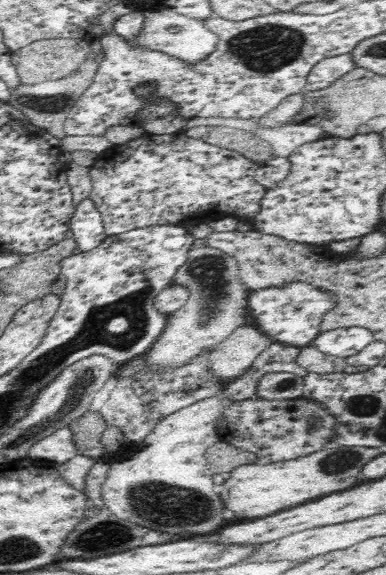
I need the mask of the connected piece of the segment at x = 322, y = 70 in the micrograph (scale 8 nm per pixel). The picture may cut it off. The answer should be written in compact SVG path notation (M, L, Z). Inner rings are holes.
M342 54L336 57L320 60L311 70L307 77L304 90L318 91L330 87L336 79L344 73L356 68L352 54Z

